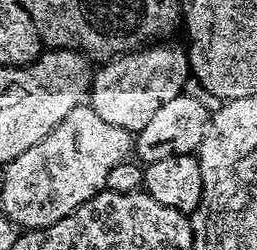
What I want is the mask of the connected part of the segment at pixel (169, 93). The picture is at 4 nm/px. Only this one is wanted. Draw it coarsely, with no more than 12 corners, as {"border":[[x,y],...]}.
{"border":[[144,45],[94,72],[89,105],[138,133],[184,94],[182,46]]}

